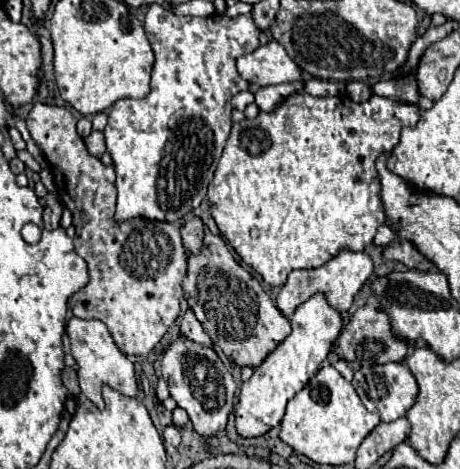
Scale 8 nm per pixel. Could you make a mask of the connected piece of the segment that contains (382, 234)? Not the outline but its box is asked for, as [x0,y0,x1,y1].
[373,223,395,247]

